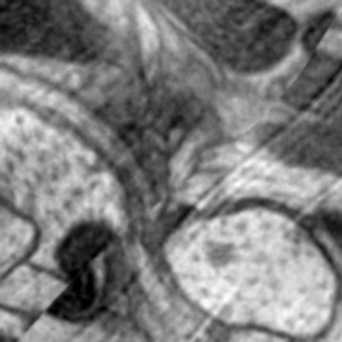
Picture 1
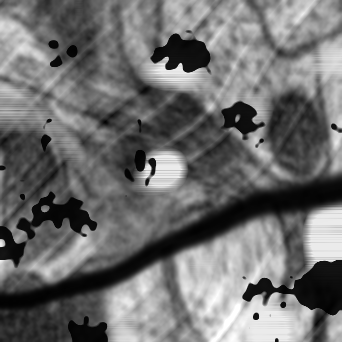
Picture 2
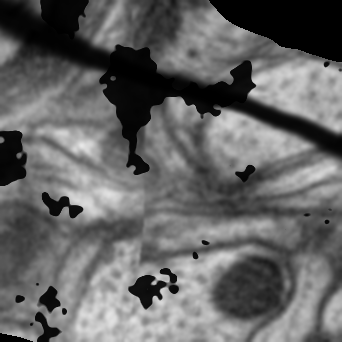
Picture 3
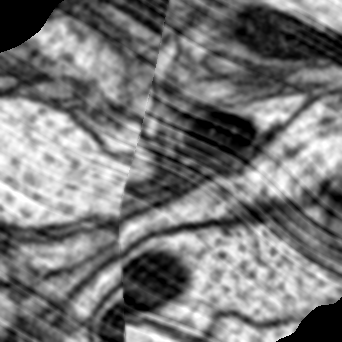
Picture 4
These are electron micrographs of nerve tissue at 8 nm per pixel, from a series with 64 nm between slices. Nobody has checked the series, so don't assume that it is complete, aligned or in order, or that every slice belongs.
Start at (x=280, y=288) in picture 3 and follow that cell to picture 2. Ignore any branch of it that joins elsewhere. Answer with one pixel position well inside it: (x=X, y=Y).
(x=230, y=67)

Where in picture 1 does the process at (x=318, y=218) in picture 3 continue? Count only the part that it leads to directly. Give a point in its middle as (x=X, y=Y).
(x=116, y=302)

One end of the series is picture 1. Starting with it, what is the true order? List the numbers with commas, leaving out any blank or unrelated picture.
1, 2, 3, 4

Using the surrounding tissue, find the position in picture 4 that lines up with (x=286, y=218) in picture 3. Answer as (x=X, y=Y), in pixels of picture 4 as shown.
(x=86, y=288)

